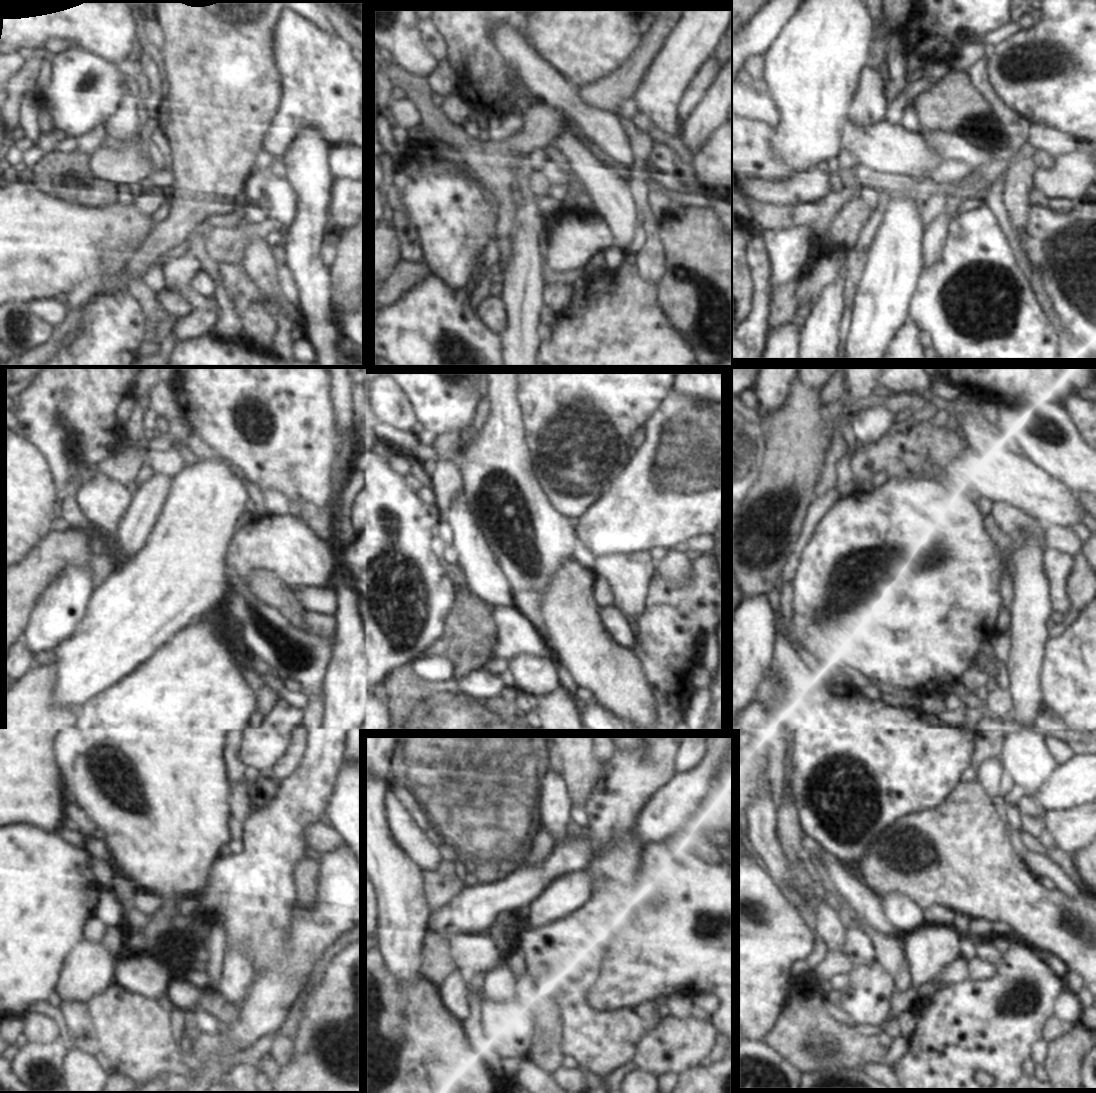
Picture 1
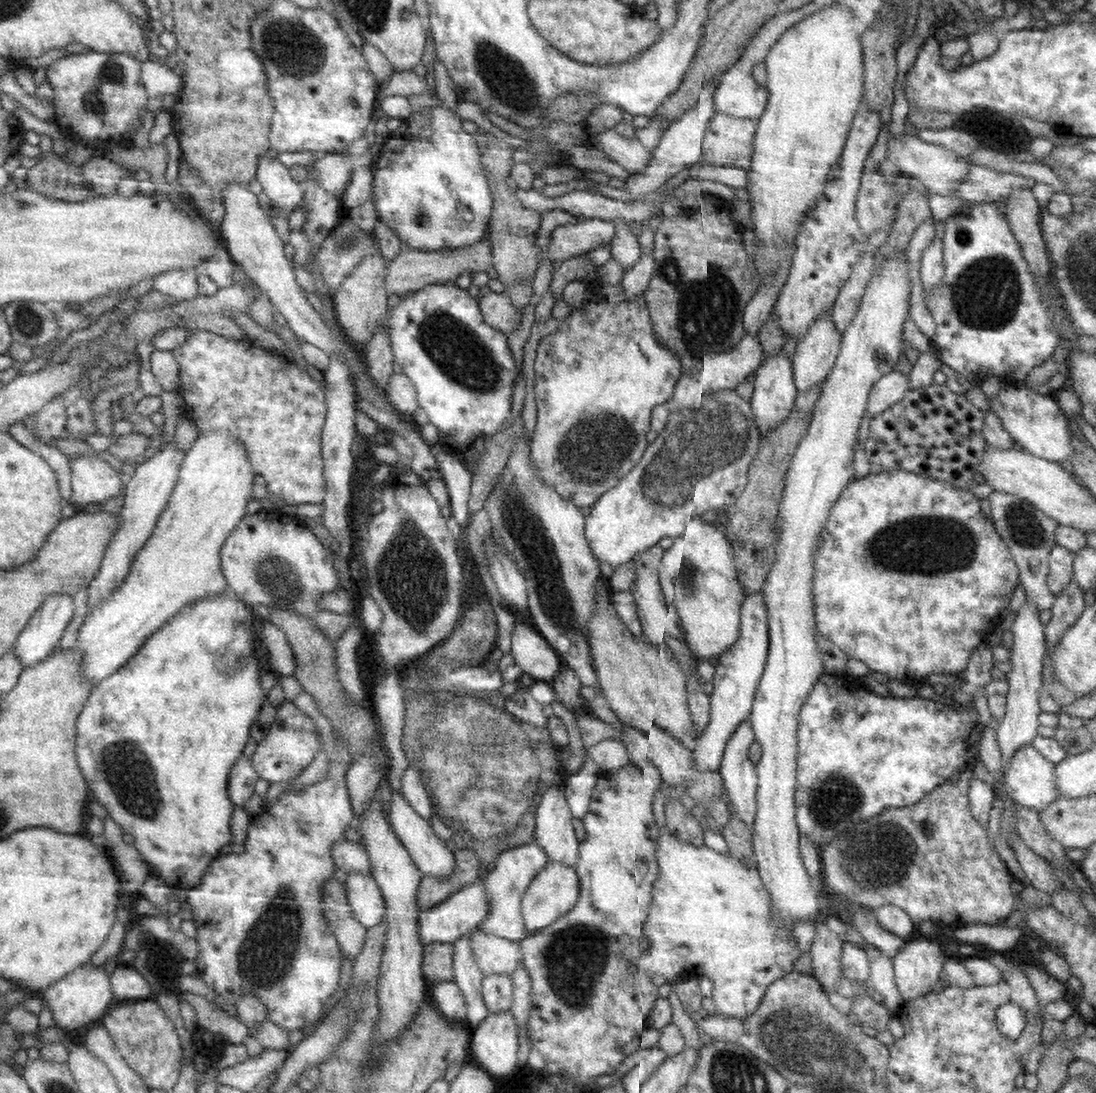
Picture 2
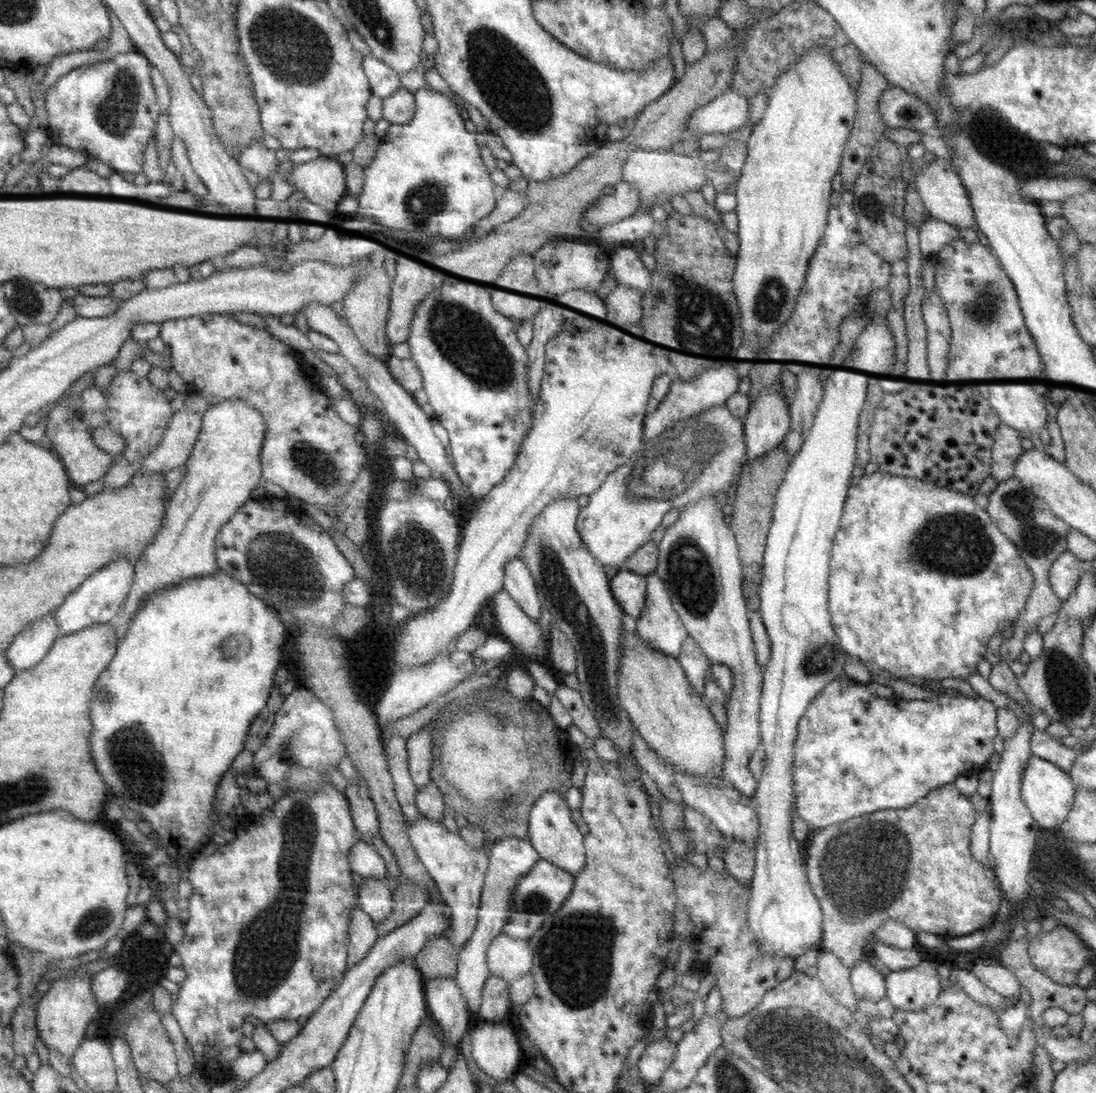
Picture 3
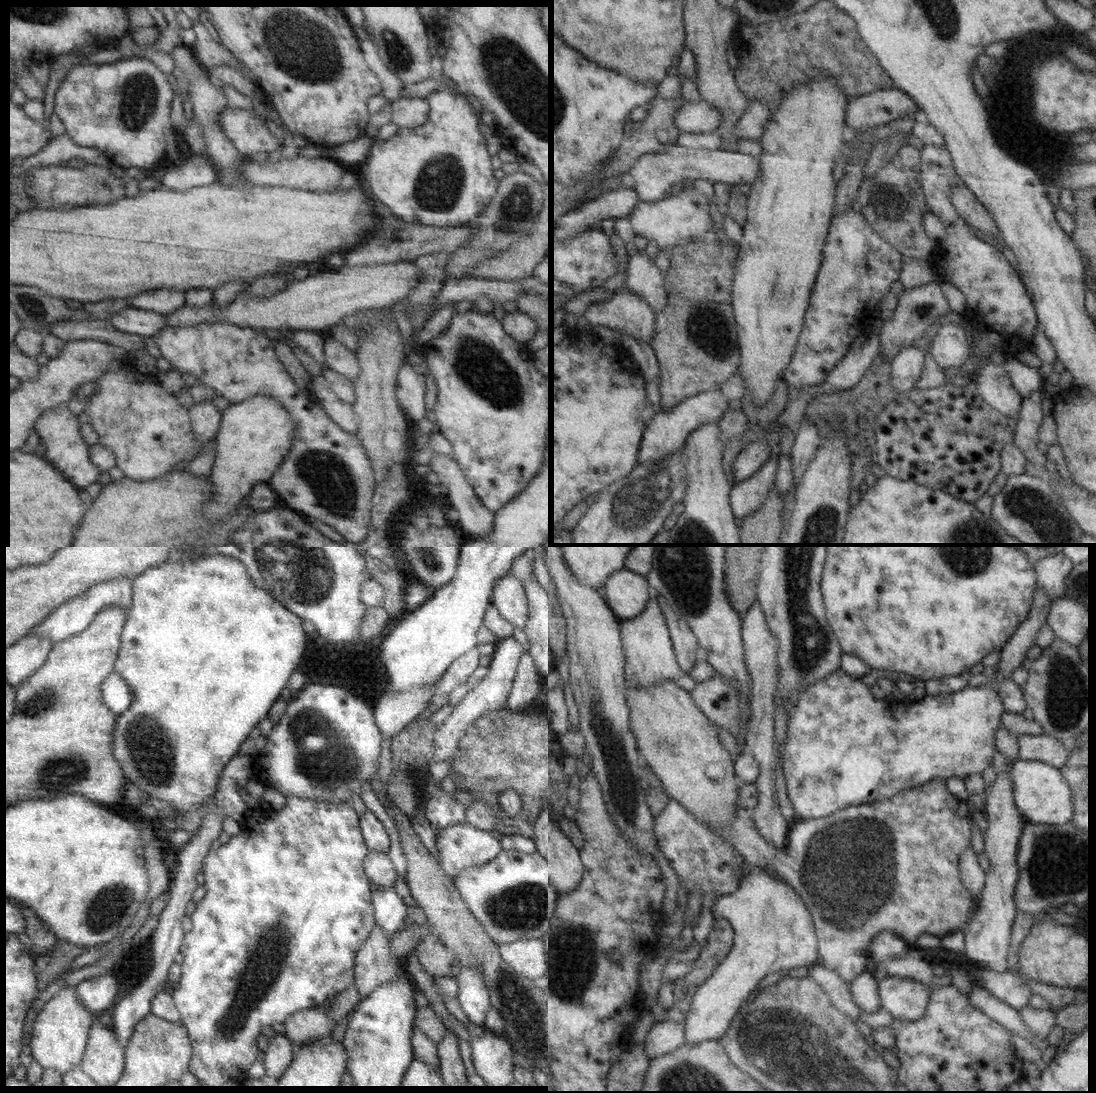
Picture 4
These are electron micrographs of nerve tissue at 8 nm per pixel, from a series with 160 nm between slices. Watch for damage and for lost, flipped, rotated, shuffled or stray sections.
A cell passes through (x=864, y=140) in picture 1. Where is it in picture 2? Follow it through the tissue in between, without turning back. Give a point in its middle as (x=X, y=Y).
(x=942, y=171)

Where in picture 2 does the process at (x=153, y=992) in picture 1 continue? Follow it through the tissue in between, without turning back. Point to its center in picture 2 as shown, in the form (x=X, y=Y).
(x=129, y=985)

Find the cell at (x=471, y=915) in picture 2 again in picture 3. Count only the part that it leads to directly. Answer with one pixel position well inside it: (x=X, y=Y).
(x=317, y=1047)

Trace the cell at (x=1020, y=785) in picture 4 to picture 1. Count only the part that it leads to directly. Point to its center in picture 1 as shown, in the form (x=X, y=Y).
(x=1026, y=756)

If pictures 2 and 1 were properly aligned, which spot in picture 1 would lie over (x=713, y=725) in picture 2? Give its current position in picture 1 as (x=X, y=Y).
(x=709, y=747)

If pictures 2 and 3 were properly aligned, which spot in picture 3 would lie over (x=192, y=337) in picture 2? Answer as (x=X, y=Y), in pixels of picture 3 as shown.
(x=195, y=320)

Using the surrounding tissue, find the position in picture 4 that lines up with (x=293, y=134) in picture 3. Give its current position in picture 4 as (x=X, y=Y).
(x=304, y=132)

